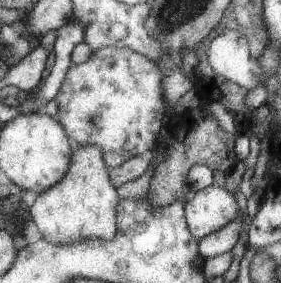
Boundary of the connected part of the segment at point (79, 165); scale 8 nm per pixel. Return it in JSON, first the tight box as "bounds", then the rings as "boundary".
{"bounds":[29,146,117,245],"boundary":[[[75,146],[76,151],[70,157],[68,171],[57,184],[45,192],[41,192],[29,209],[29,219],[36,225],[41,237],[53,245],[65,245],[82,242],[87,239],[111,239],[116,233],[117,191],[109,181],[108,167],[104,163],[103,154],[95,146]]]}

